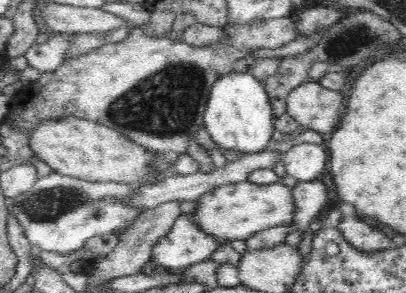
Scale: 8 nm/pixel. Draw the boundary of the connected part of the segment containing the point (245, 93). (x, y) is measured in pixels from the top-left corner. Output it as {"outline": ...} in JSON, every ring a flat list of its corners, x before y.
{"outline":[[229,71,219,75,211,87,204,113,204,127,215,146,244,155,263,152,275,131,275,118,269,95,260,80,250,72]]}

